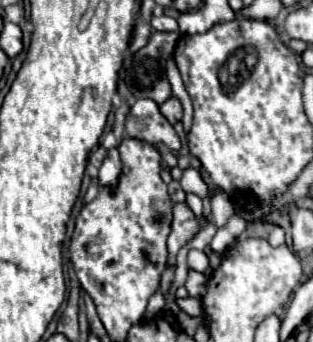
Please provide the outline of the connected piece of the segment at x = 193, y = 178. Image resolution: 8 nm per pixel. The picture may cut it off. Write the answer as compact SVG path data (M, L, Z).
M184 169L184 175L180 179L180 185L186 193L196 193L203 201L203 215L207 218L208 223L211 222L211 203L208 191L206 191L206 183L202 181L200 173L196 169Z

